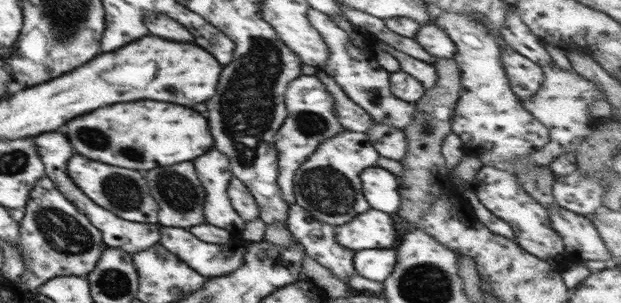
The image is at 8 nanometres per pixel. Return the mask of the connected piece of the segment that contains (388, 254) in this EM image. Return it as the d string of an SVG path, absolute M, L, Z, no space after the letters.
M378 249L360 250L354 256L354 269L364 278L384 282L396 267L397 254L395 250Z

